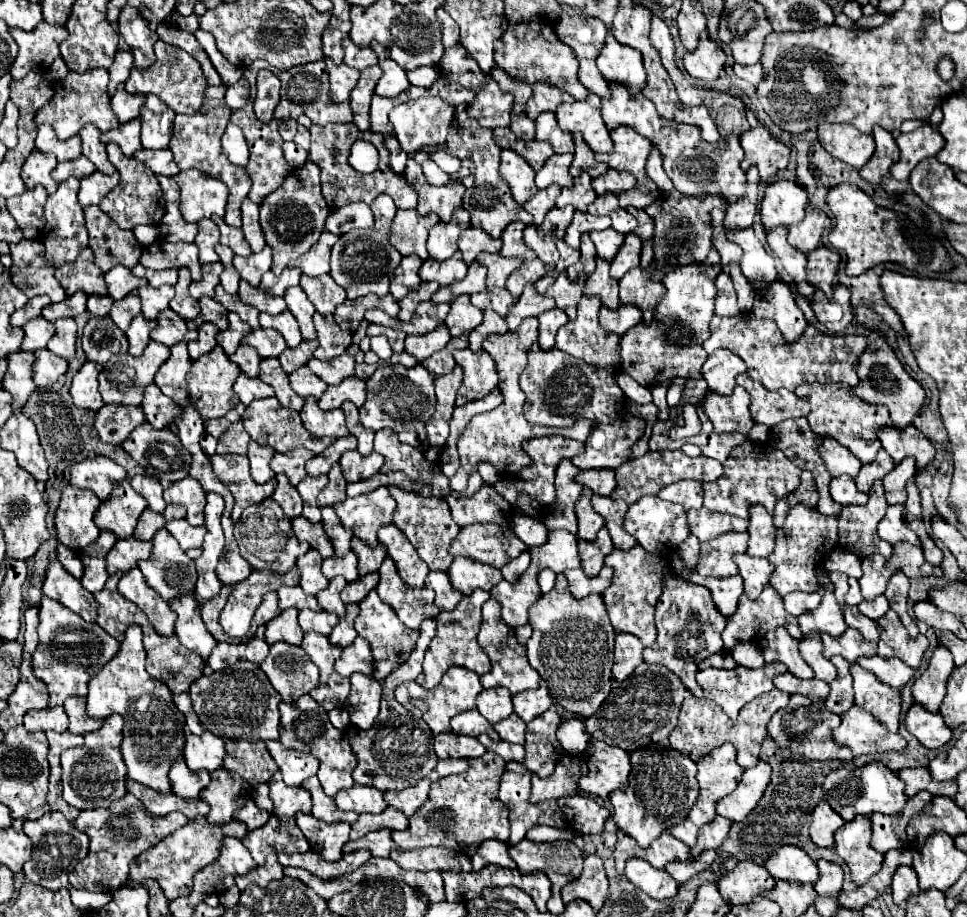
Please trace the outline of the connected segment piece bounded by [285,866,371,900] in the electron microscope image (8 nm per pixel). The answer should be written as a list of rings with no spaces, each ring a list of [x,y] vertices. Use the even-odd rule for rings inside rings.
[[[365,866],[351,872],[351,874],[345,874],[337,880],[319,880],[317,876],[309,876],[309,872],[301,870],[301,868],[285,868],[285,876],[289,878],[295,878],[295,880],[301,880],[303,884],[307,884],[317,896],[321,896],[323,900],[329,900],[333,898],[335,894],[341,894],[345,890],[351,890],[351,886],[363,882],[367,876],[371,874],[365,874]]]

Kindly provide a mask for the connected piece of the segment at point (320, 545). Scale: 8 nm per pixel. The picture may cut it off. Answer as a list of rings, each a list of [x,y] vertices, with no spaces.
[[[303,516],[293,518],[291,524],[293,524],[295,536],[297,536],[301,542],[309,542],[311,548],[315,548],[323,558],[331,558],[331,556],[333,556],[331,540],[325,536],[321,524],[311,524],[311,522],[305,520]]]

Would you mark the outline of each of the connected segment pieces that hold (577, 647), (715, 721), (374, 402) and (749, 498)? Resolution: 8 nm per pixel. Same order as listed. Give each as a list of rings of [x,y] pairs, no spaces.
[[[557,574],[555,588],[529,608],[529,624],[533,626],[533,636],[527,642],[529,664],[537,668],[555,702],[579,720],[589,718],[609,696],[615,680],[611,666],[617,634],[609,624],[601,594],[589,594],[577,600],[571,596],[565,576]]]
[[[771,690],[765,696],[757,696],[757,700],[753,700],[753,704],[746,704],[738,715],[736,722],[729,720],[729,716],[721,710],[721,706],[717,706],[715,702],[709,702],[707,698],[695,698],[695,696],[687,696],[681,712],[679,712],[679,722],[673,728],[669,742],[671,748],[681,752],[685,758],[691,758],[693,762],[709,756],[709,752],[715,746],[721,746],[725,742],[731,742],[737,748],[737,762],[743,768],[755,766],[759,762],[759,748],[763,738],[767,736],[767,722],[769,718],[779,710],[785,708],[789,702],[789,694],[781,692],[781,690]]]
[[[421,364],[413,368],[403,366],[381,366],[377,372],[367,380],[367,402],[359,410],[361,424],[371,430],[391,428],[399,434],[399,440],[417,448],[419,452],[427,452],[431,448],[427,440],[425,426],[435,412],[435,390],[433,390],[435,376],[427,372]]]
[[[745,440],[743,444],[735,446],[729,454],[729,460],[723,462],[723,476],[717,482],[703,484],[703,506],[715,512],[725,512],[749,520],[749,508],[761,504],[773,516],[777,502],[793,494],[799,484],[801,468],[797,468],[791,460],[785,460],[783,452],[777,452],[777,448],[769,448],[767,442]]]

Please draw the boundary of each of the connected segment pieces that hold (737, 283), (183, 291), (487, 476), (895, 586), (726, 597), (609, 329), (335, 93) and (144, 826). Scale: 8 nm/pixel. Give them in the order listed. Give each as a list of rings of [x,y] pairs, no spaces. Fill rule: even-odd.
[[[729,264],[729,274],[731,274],[733,286],[735,286],[735,290],[737,290],[737,298],[739,298],[739,308],[741,308],[741,312],[751,312],[753,300],[755,300],[755,292],[753,292],[751,284],[745,280],[739,264]]]
[[[179,268],[179,282],[175,284],[175,298],[171,300],[171,310],[181,314],[185,320],[191,320],[199,314],[199,304],[195,298],[189,296],[187,288],[191,284],[191,276],[187,268]]]
[[[487,462],[479,464],[478,472],[481,474],[483,481],[490,485],[493,485],[501,477],[501,474],[499,474],[499,472],[497,472],[497,470]]]
[[[897,572],[895,576],[891,576],[889,584],[887,584],[887,592],[885,592],[891,610],[897,612],[897,616],[901,618],[903,626],[907,628],[911,638],[919,636],[919,628],[915,624],[915,620],[909,616],[907,612],[907,600],[909,600],[909,578],[903,572]]]
[[[693,570],[689,576],[689,582],[703,584],[711,592],[712,599],[723,616],[733,616],[737,609],[738,600],[744,592],[743,579],[741,576],[731,578],[703,578]],[[717,582],[717,586],[715,586]]]
[[[631,304],[621,306],[617,312],[609,312],[605,306],[599,310],[599,324],[607,334],[623,336],[629,328],[637,326],[641,322],[641,312],[633,308]]]
[[[329,60],[327,62],[327,70],[329,70],[329,96],[333,102],[345,102],[349,100],[351,90],[355,88],[357,80],[359,80],[359,72],[355,68],[349,68],[345,64],[333,64]]]
[[[133,794],[123,796],[121,800],[113,802],[109,808],[83,810],[75,820],[75,828],[85,832],[91,838],[91,844],[89,844],[89,854],[69,874],[69,884],[73,888],[91,890],[91,892],[109,892],[121,888],[127,882],[129,862],[141,852],[159,844],[165,836],[183,828],[187,822],[189,820],[181,812],[171,812],[169,816],[163,818],[151,816]]]

